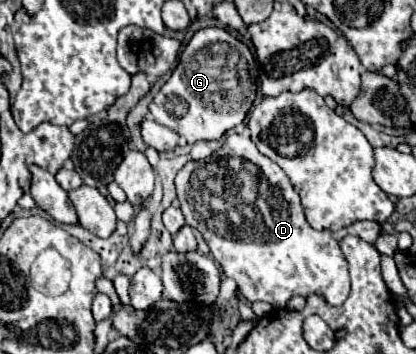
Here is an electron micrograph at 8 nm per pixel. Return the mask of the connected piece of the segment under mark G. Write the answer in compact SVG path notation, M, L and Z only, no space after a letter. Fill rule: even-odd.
M203 28L195 32L181 52L171 78L149 104L151 118L175 130L189 144L199 140L219 140L227 130L245 120L255 100L257 86L249 72L251 60L249 48L231 32L223 28Z

